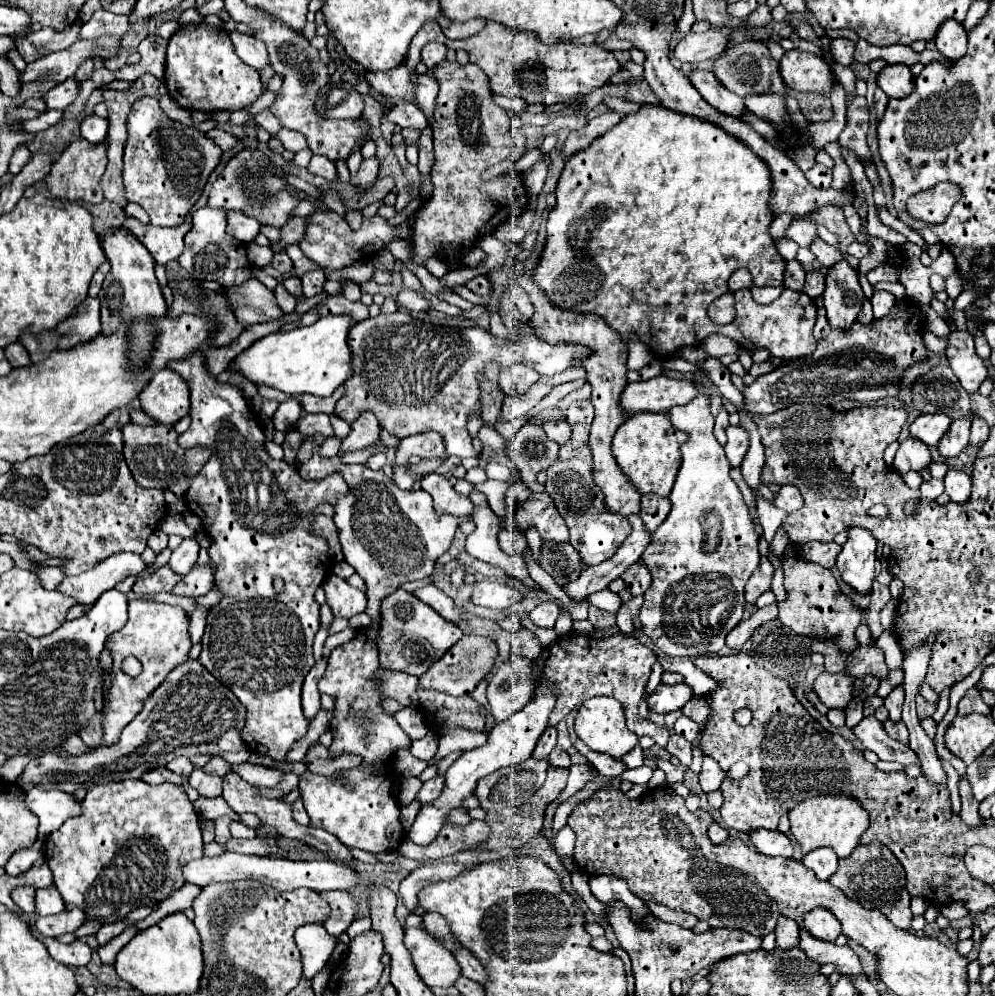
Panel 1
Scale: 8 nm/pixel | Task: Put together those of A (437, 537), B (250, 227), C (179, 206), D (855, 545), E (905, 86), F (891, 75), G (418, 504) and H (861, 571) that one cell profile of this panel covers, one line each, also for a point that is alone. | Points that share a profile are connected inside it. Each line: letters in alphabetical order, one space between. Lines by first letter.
A G
B
C
D H
E F

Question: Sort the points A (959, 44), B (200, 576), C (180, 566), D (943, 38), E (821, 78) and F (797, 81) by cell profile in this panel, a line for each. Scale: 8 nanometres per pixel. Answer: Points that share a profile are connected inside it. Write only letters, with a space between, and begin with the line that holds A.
A D
B
C
E F

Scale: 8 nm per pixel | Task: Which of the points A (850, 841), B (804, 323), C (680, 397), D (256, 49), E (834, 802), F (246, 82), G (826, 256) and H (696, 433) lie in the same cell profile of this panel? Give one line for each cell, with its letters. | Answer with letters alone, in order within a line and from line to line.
A E
B
C
D
F
G
H

